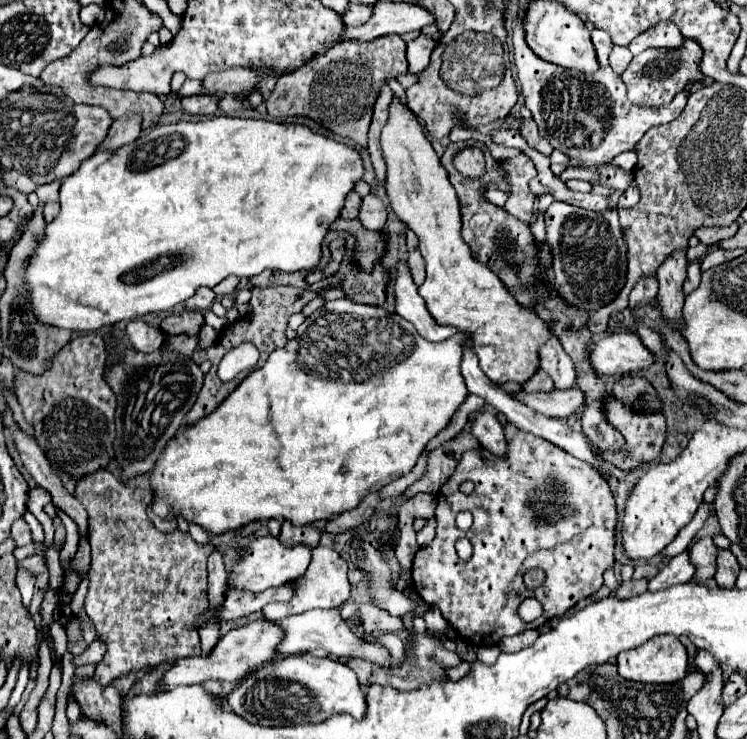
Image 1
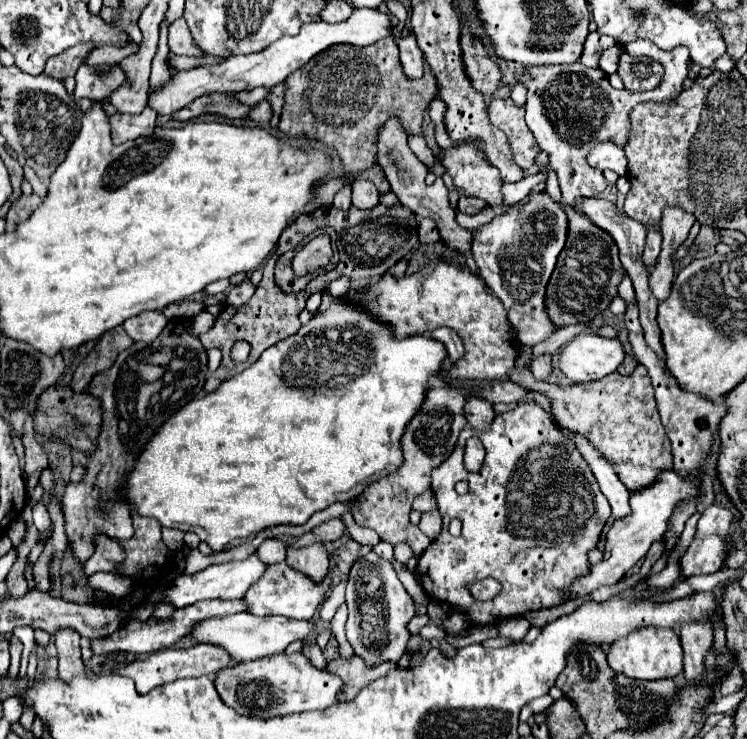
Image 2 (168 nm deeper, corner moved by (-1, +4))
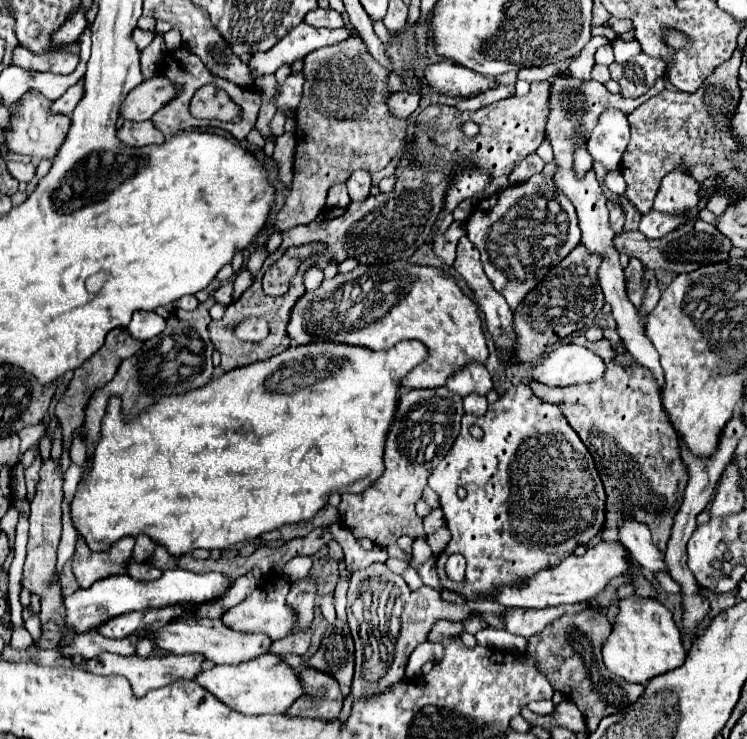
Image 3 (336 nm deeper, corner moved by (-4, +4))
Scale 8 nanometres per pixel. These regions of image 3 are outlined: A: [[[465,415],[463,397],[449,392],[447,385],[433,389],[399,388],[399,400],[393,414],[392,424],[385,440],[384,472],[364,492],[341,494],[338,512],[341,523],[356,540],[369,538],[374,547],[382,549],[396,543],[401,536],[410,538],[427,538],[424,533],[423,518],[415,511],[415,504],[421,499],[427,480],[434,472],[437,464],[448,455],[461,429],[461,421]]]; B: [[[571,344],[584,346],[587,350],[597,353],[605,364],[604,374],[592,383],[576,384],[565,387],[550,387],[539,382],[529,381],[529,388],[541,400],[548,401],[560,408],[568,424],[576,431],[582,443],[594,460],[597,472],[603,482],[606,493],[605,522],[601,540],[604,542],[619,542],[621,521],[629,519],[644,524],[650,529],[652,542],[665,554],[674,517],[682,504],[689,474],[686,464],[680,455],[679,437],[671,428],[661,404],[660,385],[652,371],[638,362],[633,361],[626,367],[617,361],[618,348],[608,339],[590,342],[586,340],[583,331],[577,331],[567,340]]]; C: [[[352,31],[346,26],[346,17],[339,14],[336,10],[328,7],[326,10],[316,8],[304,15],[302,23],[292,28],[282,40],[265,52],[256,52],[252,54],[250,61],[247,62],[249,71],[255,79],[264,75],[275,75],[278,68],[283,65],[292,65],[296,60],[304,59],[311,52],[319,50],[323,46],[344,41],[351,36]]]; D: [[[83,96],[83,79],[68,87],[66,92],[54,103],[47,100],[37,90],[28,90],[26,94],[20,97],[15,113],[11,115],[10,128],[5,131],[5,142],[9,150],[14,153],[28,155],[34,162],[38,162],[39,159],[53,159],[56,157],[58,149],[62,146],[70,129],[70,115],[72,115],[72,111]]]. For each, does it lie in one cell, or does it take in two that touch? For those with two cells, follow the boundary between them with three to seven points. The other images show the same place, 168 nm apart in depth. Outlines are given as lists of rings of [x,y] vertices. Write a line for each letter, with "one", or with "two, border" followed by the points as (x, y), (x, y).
A: one
B: one
C: two, border (302, 21), (316, 28), (345, 26)
D: two, border (53, 103), (50, 106), (52, 112), (59, 112), (69, 116)

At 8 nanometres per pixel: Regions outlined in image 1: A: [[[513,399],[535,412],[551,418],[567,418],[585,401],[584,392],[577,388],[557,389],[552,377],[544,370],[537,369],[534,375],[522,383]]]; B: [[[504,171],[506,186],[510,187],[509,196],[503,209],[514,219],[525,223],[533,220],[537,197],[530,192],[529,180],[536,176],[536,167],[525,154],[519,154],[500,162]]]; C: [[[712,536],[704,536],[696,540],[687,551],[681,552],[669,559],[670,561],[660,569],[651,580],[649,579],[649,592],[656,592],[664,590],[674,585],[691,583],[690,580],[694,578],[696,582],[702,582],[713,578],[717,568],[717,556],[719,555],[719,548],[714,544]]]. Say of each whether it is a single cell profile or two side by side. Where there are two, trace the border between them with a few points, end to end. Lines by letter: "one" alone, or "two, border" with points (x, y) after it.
A: two, border (554, 386), (549, 391), (526, 392), (521, 390)
B: one
C: two, border (687, 550), (688, 559), (695, 566), (694, 577)

